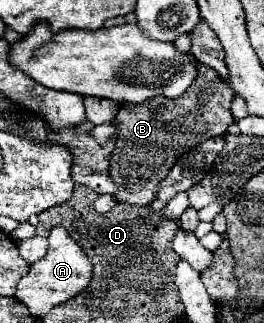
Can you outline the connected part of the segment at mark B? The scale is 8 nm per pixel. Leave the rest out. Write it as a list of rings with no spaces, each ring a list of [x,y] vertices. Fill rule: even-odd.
[[[197,64],[197,76],[193,84],[179,98],[153,96],[141,104],[123,104],[115,116],[119,132],[115,138],[115,150],[111,156],[111,178],[119,184],[115,200],[147,206],[157,198],[161,180],[181,154],[197,144],[221,136],[235,122],[231,116],[231,100],[235,92],[231,86],[207,64]]]

